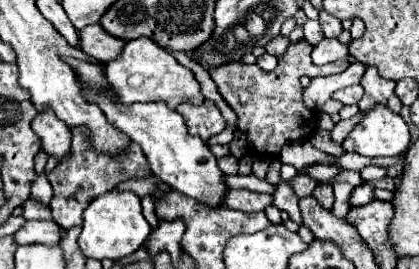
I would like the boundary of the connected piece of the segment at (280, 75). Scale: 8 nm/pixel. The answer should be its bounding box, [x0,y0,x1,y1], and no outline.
[210,38,348,156]

